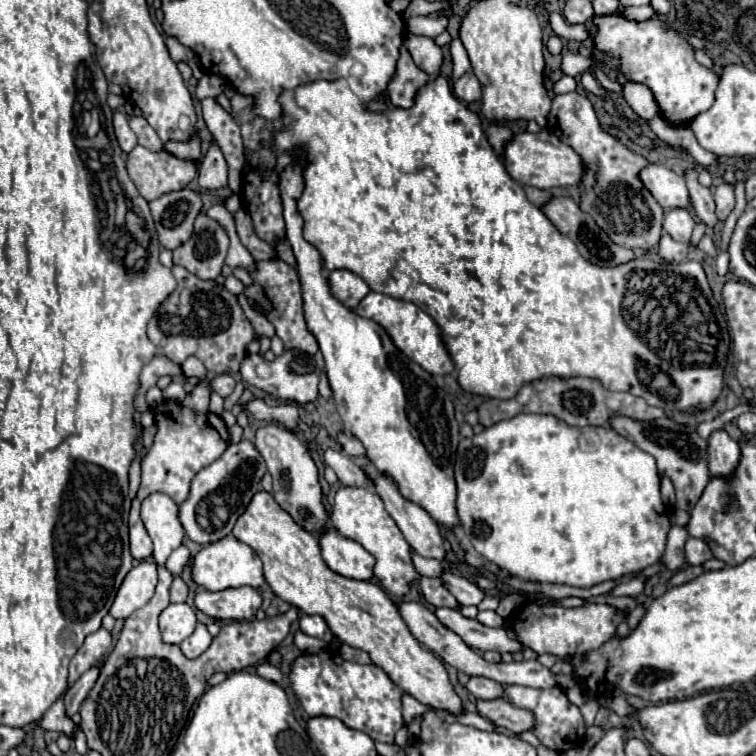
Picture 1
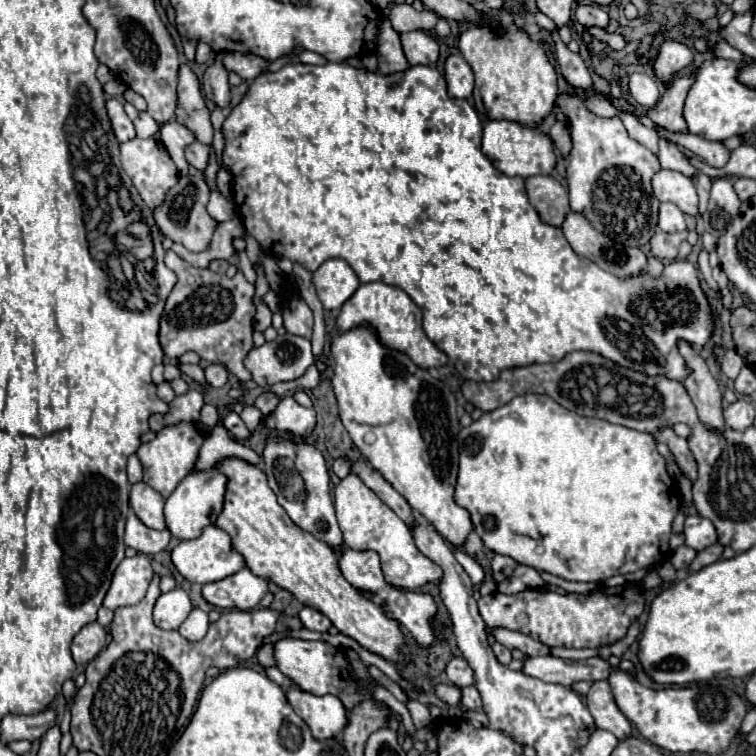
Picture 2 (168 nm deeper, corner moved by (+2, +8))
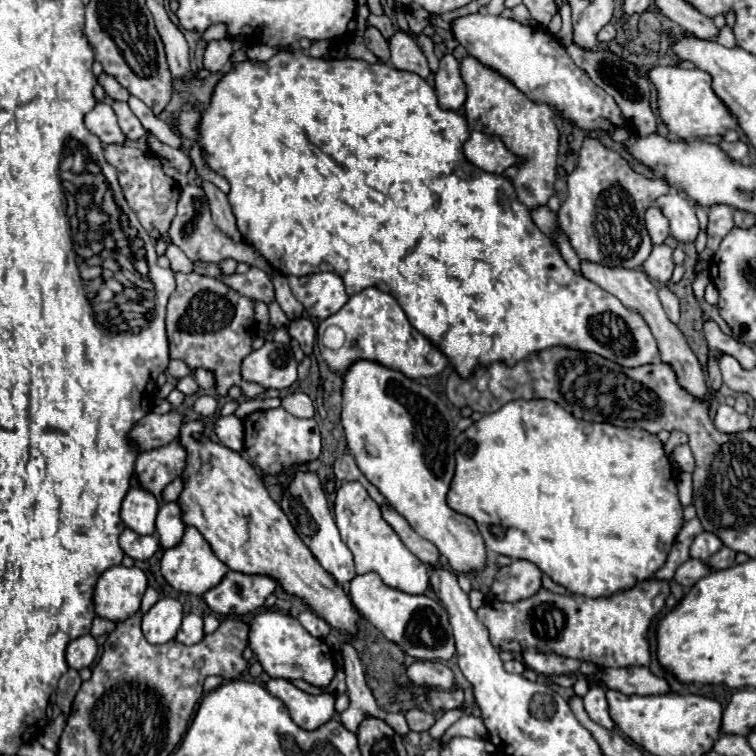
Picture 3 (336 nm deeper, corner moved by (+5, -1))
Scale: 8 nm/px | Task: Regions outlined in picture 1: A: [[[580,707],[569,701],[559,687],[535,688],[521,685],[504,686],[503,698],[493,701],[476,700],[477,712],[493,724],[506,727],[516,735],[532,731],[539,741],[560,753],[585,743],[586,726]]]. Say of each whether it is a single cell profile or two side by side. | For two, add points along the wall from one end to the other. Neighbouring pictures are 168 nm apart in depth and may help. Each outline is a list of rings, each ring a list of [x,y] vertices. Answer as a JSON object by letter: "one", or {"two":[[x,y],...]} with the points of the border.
{"A":{"two":[[501,698],[508,700],[516,706],[528,709],[534,715],[536,724],[532,730]]}}

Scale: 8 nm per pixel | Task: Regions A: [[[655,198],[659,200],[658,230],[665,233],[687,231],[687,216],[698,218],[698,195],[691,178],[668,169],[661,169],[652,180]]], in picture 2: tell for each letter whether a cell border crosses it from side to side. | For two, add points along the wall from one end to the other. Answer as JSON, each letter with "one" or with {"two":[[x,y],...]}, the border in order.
{"A":{"two":[[660,202],[672,202],[686,216]]}}

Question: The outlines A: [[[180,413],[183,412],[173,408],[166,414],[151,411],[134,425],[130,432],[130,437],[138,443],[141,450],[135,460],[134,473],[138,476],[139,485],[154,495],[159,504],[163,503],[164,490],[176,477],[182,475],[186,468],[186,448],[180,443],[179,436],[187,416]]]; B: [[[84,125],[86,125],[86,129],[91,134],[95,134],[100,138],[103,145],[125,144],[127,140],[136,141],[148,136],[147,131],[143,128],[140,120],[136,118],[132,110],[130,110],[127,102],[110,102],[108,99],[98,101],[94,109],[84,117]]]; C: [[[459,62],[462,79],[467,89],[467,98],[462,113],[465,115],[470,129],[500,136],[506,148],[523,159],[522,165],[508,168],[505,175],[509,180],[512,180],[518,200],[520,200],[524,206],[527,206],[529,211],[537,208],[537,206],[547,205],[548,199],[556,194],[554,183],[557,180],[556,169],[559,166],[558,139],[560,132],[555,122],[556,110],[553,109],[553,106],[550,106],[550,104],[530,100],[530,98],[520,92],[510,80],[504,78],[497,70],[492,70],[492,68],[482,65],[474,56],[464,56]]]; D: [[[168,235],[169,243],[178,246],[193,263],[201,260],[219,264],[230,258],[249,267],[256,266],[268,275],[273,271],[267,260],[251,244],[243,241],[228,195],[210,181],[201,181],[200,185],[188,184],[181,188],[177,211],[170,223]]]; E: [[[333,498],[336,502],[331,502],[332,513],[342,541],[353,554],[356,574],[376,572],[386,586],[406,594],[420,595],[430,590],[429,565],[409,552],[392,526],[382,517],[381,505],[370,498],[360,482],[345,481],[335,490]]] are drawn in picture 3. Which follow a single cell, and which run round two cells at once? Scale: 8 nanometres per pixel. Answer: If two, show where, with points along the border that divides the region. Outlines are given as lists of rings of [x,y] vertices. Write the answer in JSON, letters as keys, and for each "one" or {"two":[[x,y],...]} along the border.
{"A":{"two":[[178,439],[174,439],[156,448],[141,451]]},"B":{"two":[[111,102],[110,105],[119,128],[127,139]]},"C":"one","D":{"two":[[200,184],[215,225],[235,241],[242,241]]},"E":"one"}

